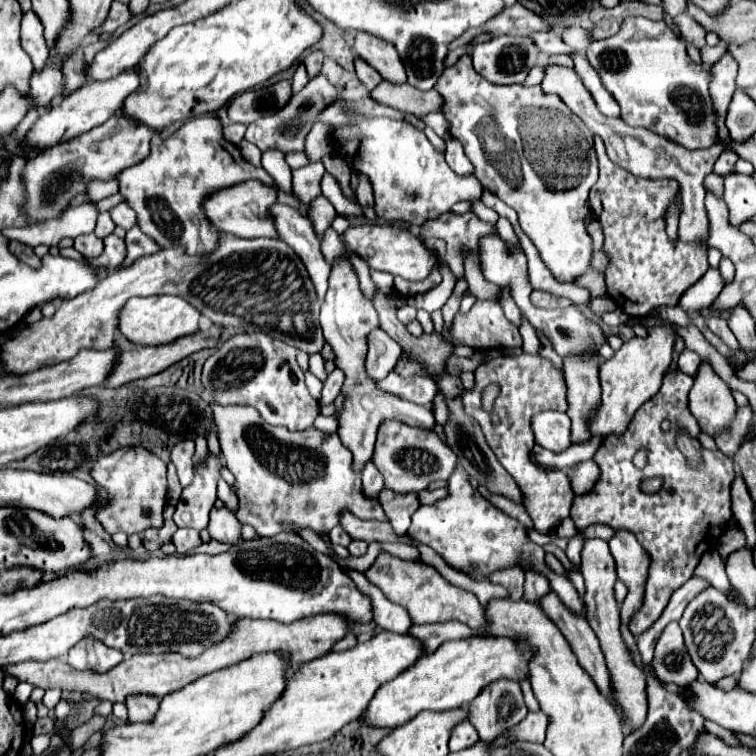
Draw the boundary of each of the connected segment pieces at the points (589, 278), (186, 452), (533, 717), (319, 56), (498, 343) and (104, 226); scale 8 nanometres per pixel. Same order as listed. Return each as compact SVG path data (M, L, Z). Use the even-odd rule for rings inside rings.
M591 265L587 273L583 275L583 279L579 279L579 281L575 281L575 283L581 285L581 287L587 287L587 289L591 291L591 299L595 299L595 297L607 297L605 279L603 279L603 275L597 273L597 270L593 269Z
M181 441L171 451L171 461L177 467L177 475L179 475L179 481L181 481L183 489L187 485L191 485L191 481L195 477L193 475L193 447L195 447L193 441Z
M535 711L535 713L529 713L519 729L513 729L509 733L509 737L501 737L499 741L495 741L495 745L507 745L507 741L515 741L515 737L523 737L525 741L535 741L535 743L543 743L545 739L545 731L547 731L547 725L549 725L549 717L543 713L543 711Z
M311 51L311 53L303 59L303 63L305 63L307 72L311 78L315 77L315 75L320 72L323 61L324 55L321 51Z
M477 301L473 305L473 309L467 315L457 313L455 321L453 321L453 329L447 333L443 333L451 343L455 345L469 345L475 349L507 349L507 347L521 347L521 335L519 329L515 325L511 325L511 321L507 321L507 317L503 315L503 309L499 303L495 301Z
M101 213L99 217L97 217L97 227L95 227L95 235L97 237L107 237L111 231L115 229L115 223L111 221L111 217L109 217L109 213Z

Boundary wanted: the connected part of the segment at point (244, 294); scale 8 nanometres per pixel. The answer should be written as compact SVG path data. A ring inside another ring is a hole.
M219 233L217 247L209 255L189 255L183 245L175 245L169 249L159 249L153 255L145 255L135 259L129 267L117 269L109 273L97 287L89 289L75 297L75 301L59 303L53 317L43 317L37 323L23 327L13 339L3 345L3 369L5 373L23 375L59 361L67 361L75 357L81 349L107 349L115 343L115 335L119 329L119 315L125 303L131 297L151 297L151 295L179 295L187 299L195 309L199 309L205 317L209 317L217 325L225 327L241 327L245 331L263 331L267 335L275 335L281 341L305 351L307 355L321 353L325 345L323 329L319 323L319 299L311 279L307 275L305 265L297 257L297 253L279 239L241 239L229 233Z

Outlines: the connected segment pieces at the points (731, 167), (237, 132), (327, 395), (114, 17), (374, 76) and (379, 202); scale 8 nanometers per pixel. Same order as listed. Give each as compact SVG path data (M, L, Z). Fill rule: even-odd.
M723 153L719 157L719 161L715 163L713 167L713 173L717 173L719 177L727 177L727 175L733 175L735 173L735 163L737 163L739 157L735 157L735 153Z
M229 125L223 129L223 135L225 139L229 139L231 143L241 143L243 141L243 135L245 135L245 125Z
M335 368L334 371L328 375L321 391L321 406L328 405L335 400L342 389L344 379L345 375L339 368Z
M113 1L111 3L111 9L109 9L109 15L107 15L107 19L97 27L97 29L93 29L93 35L101 35L101 33L113 33L117 27L121 27L121 25L125 25L127 21L129 21L129 9L127 9L127 5L123 5L123 3L119 3L119 1Z
M355 59L355 73L357 73L359 81L367 87L369 93L383 81L379 77L379 73L375 73L375 69L371 69L371 65L363 65L363 61L359 61L359 59Z
M351 115L349 123L333 127L329 137L337 143L339 151L343 151L343 139L359 139L349 167L369 179L375 195L373 209L383 221L423 225L425 221L447 213L457 201L481 197L481 183L475 177L453 173L445 157L429 143L425 133L407 121Z

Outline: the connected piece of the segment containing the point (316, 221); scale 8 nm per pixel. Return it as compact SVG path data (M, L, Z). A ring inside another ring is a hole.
M319 195L317 199L313 199L309 209L311 209L309 211L309 219L313 221L313 227L315 227L317 237L321 237L329 229L329 225L335 219L337 211L335 211L335 207L323 195Z

